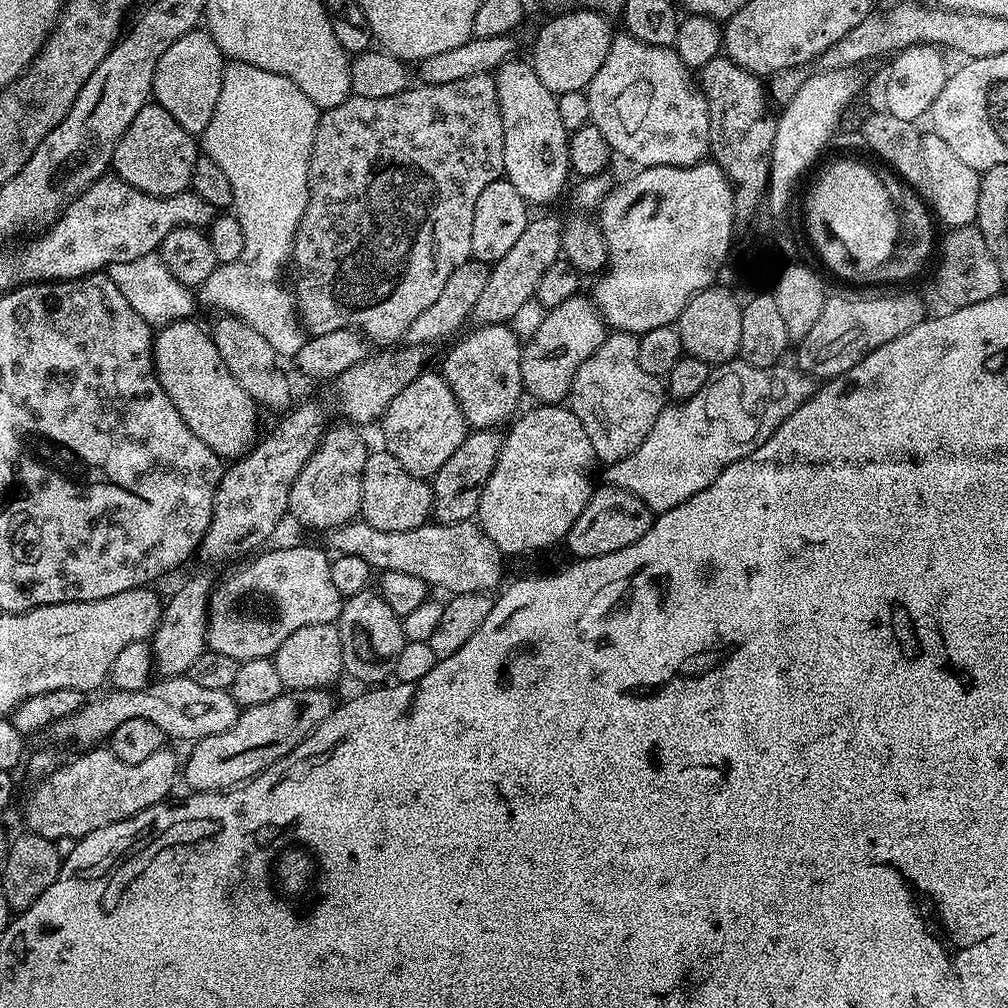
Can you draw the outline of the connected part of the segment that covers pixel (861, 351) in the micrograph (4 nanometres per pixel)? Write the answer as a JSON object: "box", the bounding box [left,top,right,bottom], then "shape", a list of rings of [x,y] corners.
{"box":[795,292,926,378],"shape":[[[904,292],[901,296],[832,296],[825,299],[822,314],[814,322],[810,334],[799,341],[795,363],[800,371],[813,378],[840,376],[866,354],[886,346],[898,334],[906,334],[926,318],[924,304],[916,296]]]}

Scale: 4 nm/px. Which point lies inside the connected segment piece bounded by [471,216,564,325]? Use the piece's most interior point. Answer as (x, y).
(512, 280)

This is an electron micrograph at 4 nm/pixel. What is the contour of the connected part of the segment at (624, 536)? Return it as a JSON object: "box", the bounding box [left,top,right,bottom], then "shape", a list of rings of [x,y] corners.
{"box":[566,487,654,560],"shape":[[[603,487],[593,491],[566,537],[566,545],[573,552],[573,557],[581,560],[626,550],[630,542],[638,542],[638,538],[642,538],[642,534],[652,528],[654,513],[638,494],[626,488]]]}

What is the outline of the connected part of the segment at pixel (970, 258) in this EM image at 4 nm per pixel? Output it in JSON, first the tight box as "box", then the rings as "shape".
{"box":[936,226,1005,307],"shape":[[[969,226],[945,233],[944,241],[938,244],[940,265],[936,268],[936,292],[948,303],[947,307],[974,306],[978,302],[986,302],[986,298],[1001,295],[1005,287],[1002,274],[998,274],[998,262],[994,262],[994,254],[990,254],[990,246],[986,246],[986,238],[982,238],[980,229]]]}

